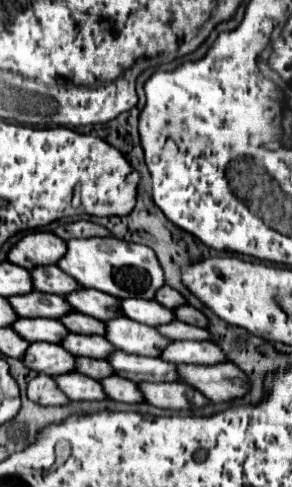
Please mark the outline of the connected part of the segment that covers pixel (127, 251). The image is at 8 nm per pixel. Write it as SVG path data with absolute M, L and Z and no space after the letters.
M74 238L68 240L68 252L58 262L58 266L76 278L80 286L94 288L116 298L144 298L154 300L154 294L164 286L164 272L154 254L144 244L130 244L130 242L114 242L110 252L100 250L102 238Z

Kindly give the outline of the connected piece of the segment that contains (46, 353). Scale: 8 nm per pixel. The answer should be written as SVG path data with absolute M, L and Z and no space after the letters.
M34 342L22 356L22 362L42 374L48 376L60 376L76 370L76 358L60 348L60 344L50 342Z

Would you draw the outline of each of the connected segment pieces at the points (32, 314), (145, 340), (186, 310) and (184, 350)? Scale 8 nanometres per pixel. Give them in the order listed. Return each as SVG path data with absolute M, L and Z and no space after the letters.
M36 290L24 296L12 296L8 300L22 318L60 318L64 312L74 312L74 308L68 308L68 300L64 300L64 296Z
M126 316L106 322L106 340L128 354L140 356L160 356L160 348L168 344L168 338L160 336L156 328L144 326Z
M184 304L184 306L176 308L174 314L176 314L176 320L180 320L180 322L194 324L194 326L198 326L198 328L206 328L206 326L208 326L208 318L206 318L200 310L196 310L194 306Z
M190 340L172 342L164 350L162 358L168 362L174 362L174 364L222 364L222 362L228 362L228 360L224 360L224 352L220 352L220 348L216 348L216 344L212 344L212 342L190 342Z

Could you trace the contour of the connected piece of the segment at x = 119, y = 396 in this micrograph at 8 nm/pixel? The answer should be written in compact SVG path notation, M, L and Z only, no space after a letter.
M108 376L104 380L100 380L104 384L104 392L116 400L116 402L126 402L126 404L140 404L144 402L144 394L140 392L136 382L130 382L122 376Z

